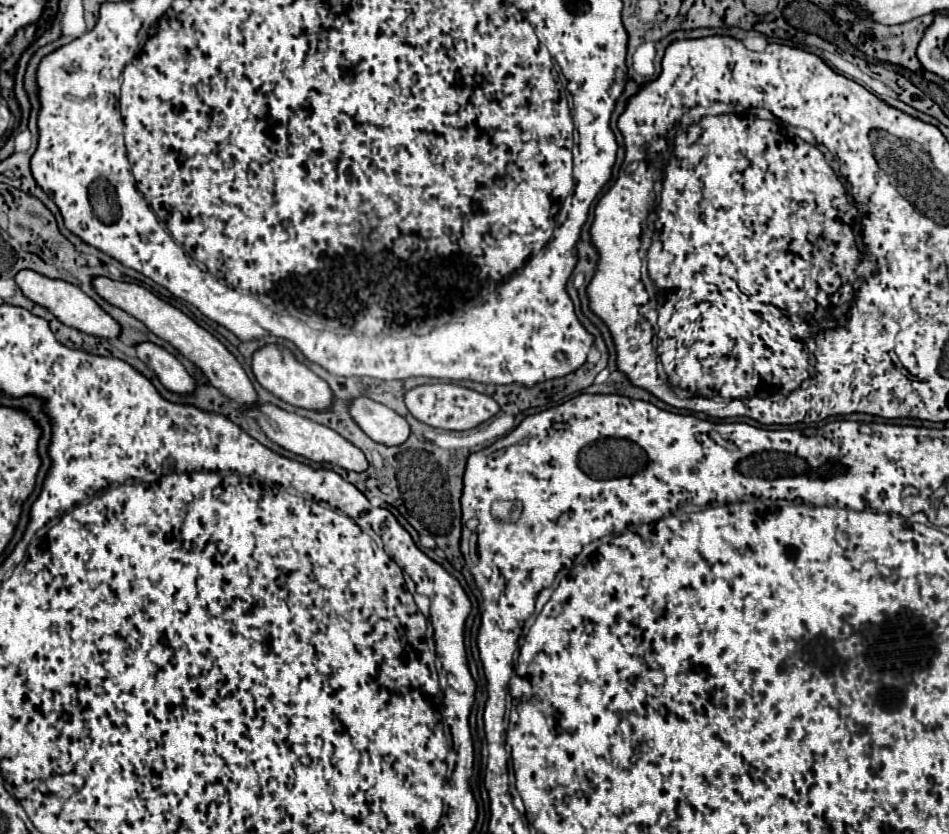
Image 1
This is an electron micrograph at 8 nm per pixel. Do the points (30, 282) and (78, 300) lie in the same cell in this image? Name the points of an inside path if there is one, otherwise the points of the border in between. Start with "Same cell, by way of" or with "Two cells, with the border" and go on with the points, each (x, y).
Same cell, by way of (55, 293)

